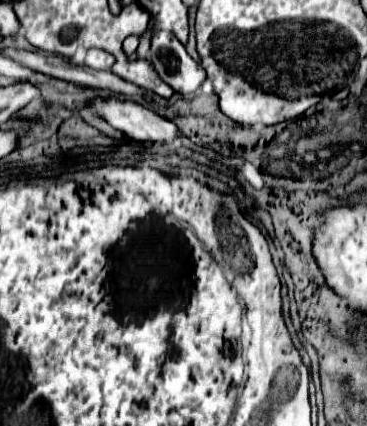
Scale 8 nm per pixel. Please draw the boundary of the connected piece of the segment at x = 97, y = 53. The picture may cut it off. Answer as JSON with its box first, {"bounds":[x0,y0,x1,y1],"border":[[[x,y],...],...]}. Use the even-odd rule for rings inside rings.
{"bounds":[85,48,113,70],"border":[[[89,48],[85,64],[91,66],[91,68],[95,68],[95,70],[109,70],[113,66],[113,56],[109,52],[105,52],[105,50]]]}

